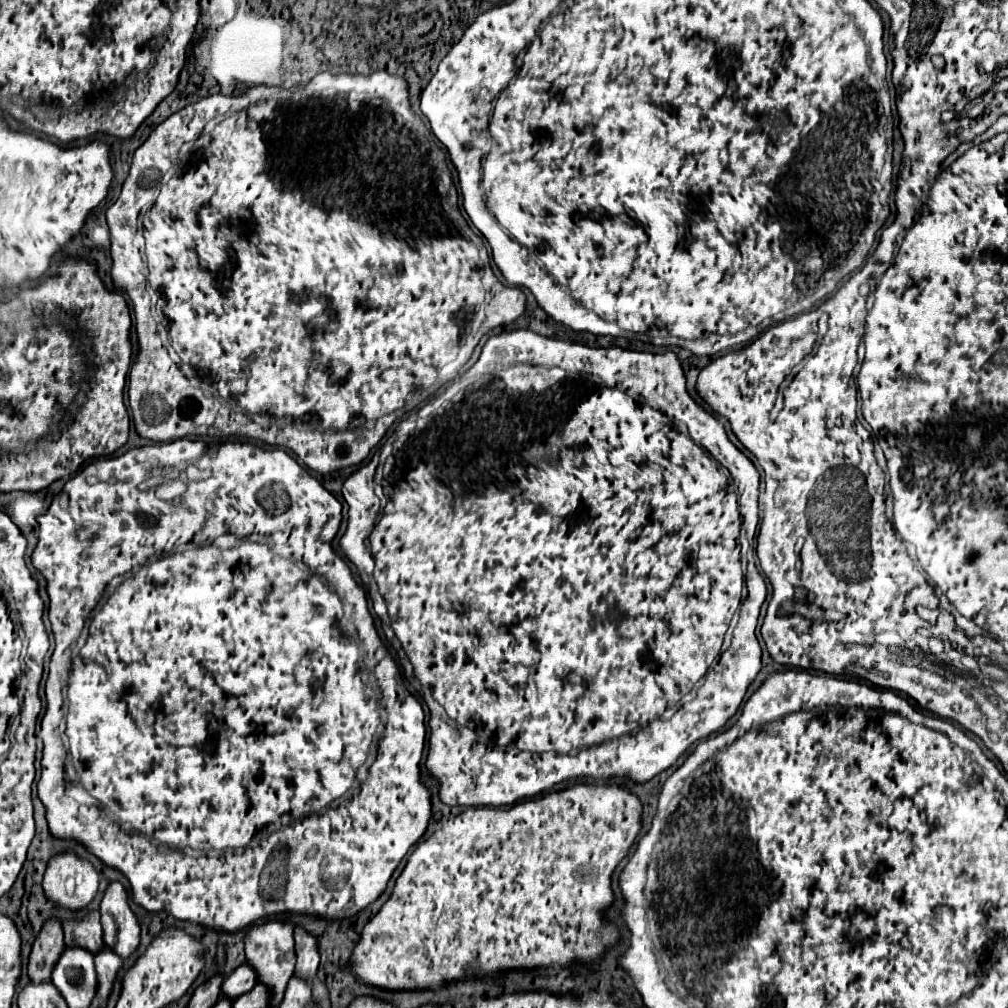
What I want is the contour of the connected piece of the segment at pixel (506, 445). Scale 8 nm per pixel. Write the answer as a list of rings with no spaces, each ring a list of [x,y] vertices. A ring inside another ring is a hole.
[[[517,329],[517,331],[503,331],[503,333],[499,333],[499,335],[493,335],[493,337],[489,337],[489,339],[488,339],[488,340],[487,340],[487,342],[486,342],[486,343],[485,343],[485,345],[484,345],[484,347],[483,347],[483,348],[482,348],[482,351],[481,351],[481,354],[480,354],[480,357],[479,357],[479,359],[478,359],[478,361],[477,361],[477,362],[476,362],[476,363],[475,363],[475,364],[474,364],[474,365],[473,365],[473,366],[472,366],[472,367],[471,367],[471,368],[470,368],[470,369],[469,369],[469,370],[468,370],[468,371],[467,371],[467,372],[466,372],[466,373],[463,373],[463,375],[461,375],[461,379],[459,379],[459,385],[463,385],[463,387],[461,387],[461,389],[459,389],[459,391],[457,391],[457,393],[455,393],[455,395],[453,395],[453,397],[451,397],[451,399],[445,399],[445,401],[447,401],[447,403],[445,403],[445,401],[443,401],[443,403],[439,403],[439,407],[435,407],[435,409],[433,409],[433,411],[431,411],[431,413],[429,413],[429,415],[427,415],[427,417],[419,417],[419,419],[417,419],[417,429],[415,429],[415,431],[413,431],[413,433],[409,433],[409,435],[407,435],[407,437],[405,437],[405,439],[403,439],[403,441],[395,441],[395,443],[393,443],[393,453],[391,453],[391,457],[389,457],[389,459],[387,459],[387,463],[385,463],[385,467],[383,467],[383,493],[385,493],[385,497],[387,497],[387,505],[385,505],[385,509],[383,509],[383,517],[381,517],[381,521],[379,521],[379,523],[377,523],[377,525],[375,525],[375,517],[377,517],[377,516],[378,516],[378,514],[379,514],[379,512],[380,512],[380,499],[379,499],[379,498],[378,498],[378,497],[377,497],[377,495],[375,495],[375,491],[373,491],[373,475],[375,475],[375,469],[377,469],[377,455],[375,455],[375,457],[373,457],[373,459],[371,459],[371,461],[369,461],[369,463],[367,463],[367,465],[363,465],[363,467],[361,467],[361,469],[357,469],[357,471],[353,471],[353,473],[351,473],[351,475],[349,475],[349,477],[347,477],[347,479],[345,479],[345,483],[343,483],[343,497],[345,497],[345,501],[347,501],[347,505],[349,505],[349,517],[347,517],[347,529],[345,529],[345,533],[343,533],[343,537],[341,537],[341,551],[343,551],[343,553],[345,553],[345,557],[347,557],[347,559],[349,559],[349,561],[351,561],[351,563],[353,563],[353,565],[355,565],[355,567],[357,567],[357,573],[359,573],[359,577],[361,577],[361,581],[363,581],[363,583],[365,583],[365,585],[367,585],[367,591],[369,591],[369,595],[373,595],[373,597],[375,597],[375,595],[377,595],[377,589],[375,589],[375,585],[373,585],[373,579],[375,579],[375,583],[377,583],[377,587],[379,587],[379,593],[381,593],[381,595],[383,595],[383,599],[385,599],[385,603],[387,603],[387,613],[389,613],[389,619],[391,619],[391,629],[393,629],[393,631],[395,631],[395,635],[397,635],[397,639],[399,639],[399,641],[401,641],[401,646],[400,646],[400,644],[399,644],[399,643],[398,643],[398,641],[396,641],[396,638],[394,638],[394,639],[392,639],[392,640],[391,640],[391,641],[390,641],[390,642],[391,642],[391,644],[392,644],[392,646],[393,646],[393,647],[394,647],[394,648],[395,648],[395,650],[396,650],[396,652],[397,652],[397,656],[398,656],[398,660],[399,660],[399,662],[400,662],[400,664],[401,664],[401,667],[402,667],[402,670],[403,670],[403,674],[404,674],[404,676],[405,676],[405,677],[406,677],[406,679],[408,679],[408,680],[411,680],[411,679],[412,679],[412,676],[413,676],[413,673],[415,673],[415,677],[414,677],[414,682],[411,682],[411,681],[410,681],[410,682],[409,682],[409,683],[410,683],[410,684],[411,684],[411,685],[412,685],[412,686],[415,686],[415,690],[416,690],[416,691],[417,691],[417,692],[419,692],[419,691],[420,691],[420,692],[423,692],[423,693],[425,693],[425,696],[421,696],[421,698],[422,698],[422,699],[423,699],[423,701],[424,701],[424,702],[425,702],[425,703],[426,703],[426,705],[427,705],[427,706],[428,706],[428,707],[429,707],[429,711],[431,711],[431,721],[429,721],[429,727],[431,727],[431,735],[429,735],[429,755],[427,755],[427,763],[425,763],[425,767],[427,767],[427,771],[429,771],[429,777],[433,777],[433,779],[435,779],[435,781],[439,781],[439,799],[441,799],[441,801],[443,801],[443,803],[445,803],[445,805],[449,805],[449,807],[461,807],[461,805],[465,805],[465,807],[469,807],[469,805],[475,805],[475,807],[507,807],[507,805],[515,805],[515,803],[519,803],[519,801],[523,801],[523,799],[531,799],[531,797],[537,797],[537,795],[539,795],[539,793],[545,793],[545,791],[549,791],[549,789],[553,789],[553,787],[555,787],[555,785],[559,785],[559,783],[569,783],[569,781],[583,781],[583,779],[589,779],[589,777],[593,777],[593,779],[611,779],[611,777],[623,777],[623,779],[629,779],[629,781],[633,781],[633,783],[647,783],[647,781],[649,781],[649,779],[653,779],[653,777],[655,777],[655,775],[659,775],[659,773],[661,773],[661,771],[665,771],[665,769],[669,769],[669,767],[671,767],[671,765],[673,765],[673,763],[675,763],[675,761],[677,761],[677,759],[679,759],[679,757],[681,757],[681,755],[683,755],[683,753],[685,753],[685,749],[687,749],[687,747],[689,747],[689,745],[691,745],[691,743],[693,743],[693,741],[697,741],[697,739],[703,739],[703,737],[709,737],[709,735],[711,735],[711,733],[717,733],[717,731],[719,731],[719,729],[721,729],[721,727],[725,727],[725,725],[727,725],[727,721],[729,721],[729,719],[731,719],[731,717],[733,717],[733,715],[735,715],[735,711],[737,711],[737,709],[739,709],[739,705],[741,705],[741,701],[743,701],[743,697],[745,697],[745,691],[747,691],[747,687],[749,687],[749,685],[751,685],[751,681],[753,681],[753,679],[755,679],[755,677],[757,677],[757,673],[759,673],[759,669],[761,669],[761,647],[759,647],[759,641],[757,641],[757,637],[755,637],[755,625],[757,625],[757,617],[759,617],[759,609],[761,609],[761,605],[763,605],[763,601],[765,601],[765,597],[767,597],[767,587],[765,587],[765,581],[763,581],[763,577],[759,577],[759,575],[757,575],[757,569],[747,569],[747,597],[745,597],[745,601],[743,601],[743,603],[741,603],[741,621],[739,621],[739,625],[737,625],[737,629],[735,629],[735,633],[733,633],[733,641],[731,641],[731,647],[729,647],[729,649],[727,649],[727,651],[723,651],[723,653],[719,653],[719,651],[721,651],[721,643],[723,643],[723,635],[725,635],[725,631],[727,631],[727,627],[729,627],[729,621],[731,621],[731,615],[735,615],[735,611],[737,611],[737,607],[739,607],[739,601],[741,601],[741,589],[743,589],[743,565],[741,565],[741,543],[739,543],[739,535],[741,535],[741,533],[739,533],[739,531],[741,531],[741,513],[743,513],[743,521],[745,521],[745,525],[751,525],[751,527],[755,527],[755,525],[757,525],[757,521],[759,521],[759,517],[757,517],[757,497],[759,497],[759,471],[757,471],[757,467],[755,467],[755,465],[753,465],[753,461],[751,461],[751,459],[749,459],[749,457],[747,457],[747,455],[745,455],[745,453],[743,453],[743,451],[739,451],[739,449],[737,449],[737,447],[735,447],[735,445],[733,445],[733,443],[731,443],[731,441],[729,441],[729,437],[727,437],[727,435],[725,435],[725,429],[723,429],[723,425],[721,425],[721,423],[719,423],[719,421],[717,421],[717,419],[715,419],[715,417],[713,417],[713,415],[711,415],[711,413],[707,413],[707,411],[705,411],[705,409],[703,409],[703,407],[701,407],[701,405],[699,405],[699,403],[697,403],[697,401],[693,401],[693,399],[691,399],[691,397],[689,397],[689,393],[687,393],[687,389],[685,389],[685,377],[683,377],[683,369],[681,369],[681,365],[679,365],[679,361],[677,361],[677,357],[675,357],[675,353],[671,353],[671,351],[667,351],[667,353],[659,353],[659,355],[655,355],[655,353],[643,353],[643,351],[634,351],[634,350],[629,350],[629,349],[624,349],[624,348],[621,348],[621,347],[616,347],[616,346],[615,346],[615,347],[607,347],[607,348],[603,348],[603,347],[589,347],[589,346],[587,346],[587,345],[579,345],[579,343],[565,343],[565,341],[559,341],[559,339],[547,339],[547,337],[543,337],[543,335],[537,335],[537,333],[533,333],[533,331],[527,331],[527,329]],[[589,377],[595,377],[595,381],[597,381],[597,383],[601,383],[601,385],[603,385],[603,387],[609,387],[609,389],[601,389],[601,385],[593,385],[593,381],[589,381]],[[630,383],[633,383],[633,393],[629,393],[629,395],[627,395],[627,393],[621,393],[621,391],[628,391],[628,390],[629,390],[629,389],[630,389]],[[669,419],[673,419],[673,421],[681,421],[681,423],[685,423],[685,425],[687,425],[687,429],[689,429],[689,435],[691,435],[691,439],[693,439],[693,441],[689,441],[689,437],[685,437],[685,433],[681,433],[681,429],[677,429],[677,425],[673,425],[673,421],[669,421]],[[705,451],[709,451],[709,453],[711,453],[711,455],[713,455],[713,457],[715,457],[715,459],[717,459],[717,461],[719,461],[719,463],[721,463],[721,465],[723,465],[723,467],[727,467],[727,469],[729,469],[729,473],[731,473],[731,477],[733,477],[733,481],[735,481],[735,485],[737,485],[737,489],[739,489],[739,505],[741,505],[741,513],[739,513],[739,505],[737,505],[737,495],[735,495],[735,487],[733,487],[733,485],[731,485],[731,481],[729,481],[729,473],[725,473],[725,469],[721,469],[721,465],[717,465],[717,461],[713,461],[713,457],[709,457],[709,453],[705,453]],[[367,537],[369,537],[369,539],[371,539],[371,555],[373,555],[373,559],[375,559],[375,571],[373,571],[373,579],[371,579],[371,573],[369,573],[369,567],[371,567],[371,563],[373,563],[373,561],[371,561],[371,555],[369,555],[369,553],[367,553],[367,547],[365,547],[365,539],[367,539]]]

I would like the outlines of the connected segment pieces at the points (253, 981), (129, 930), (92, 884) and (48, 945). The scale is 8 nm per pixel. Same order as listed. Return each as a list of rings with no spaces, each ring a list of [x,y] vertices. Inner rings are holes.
[[[243,963],[239,965],[221,985],[221,991],[223,995],[227,997],[239,997],[241,993],[247,993],[249,989],[253,989],[253,985],[257,985],[259,977],[255,973],[255,969],[249,965],[249,963]]]
[[[111,881],[101,901],[103,939],[125,959],[139,945],[139,923],[129,907],[127,891],[119,881]]]
[[[73,851],[59,853],[51,857],[47,863],[43,879],[45,895],[63,907],[81,909],[89,905],[97,893],[97,885],[99,885],[99,875],[93,869],[93,865],[75,855]],[[67,877],[75,879],[75,891],[71,895],[65,889]]]
[[[47,917],[29,953],[29,965],[27,965],[29,977],[37,983],[49,981],[53,961],[57,961],[57,957],[61,955],[61,949],[65,949],[61,923],[57,917]]]

